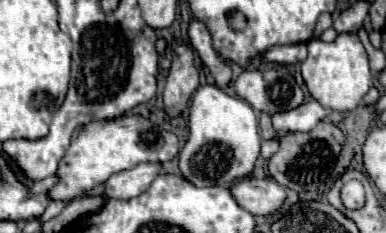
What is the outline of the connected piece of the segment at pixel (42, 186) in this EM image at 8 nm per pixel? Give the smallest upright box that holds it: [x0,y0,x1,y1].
[31,174,59,192]

